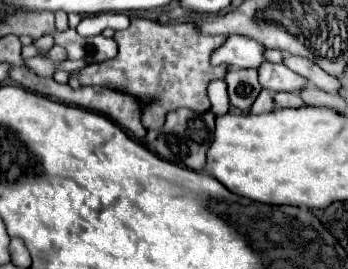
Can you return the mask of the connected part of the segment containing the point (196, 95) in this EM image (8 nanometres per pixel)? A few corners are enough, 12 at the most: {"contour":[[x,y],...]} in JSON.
{"contour":[[133,18],[119,54],[69,74],[141,102],[159,130],[175,108],[207,112],[227,36]]}

